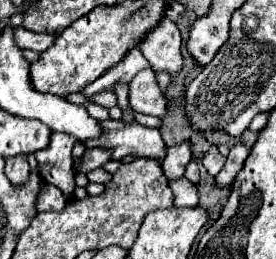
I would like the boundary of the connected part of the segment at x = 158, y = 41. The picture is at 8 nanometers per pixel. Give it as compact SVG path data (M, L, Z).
M168 17L158 25L158 29L150 31L138 47L154 71L176 75L184 65L184 57L180 53L182 37L178 27Z

